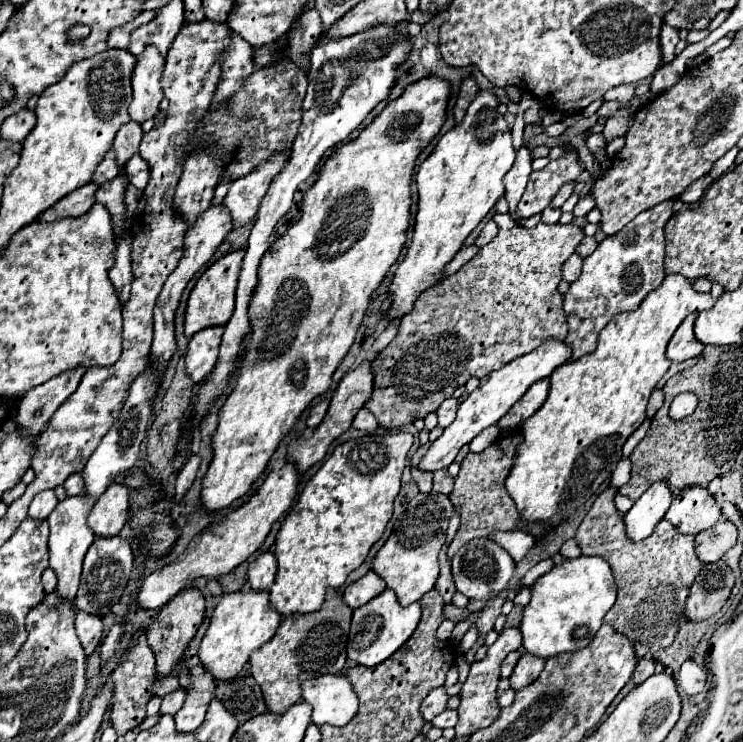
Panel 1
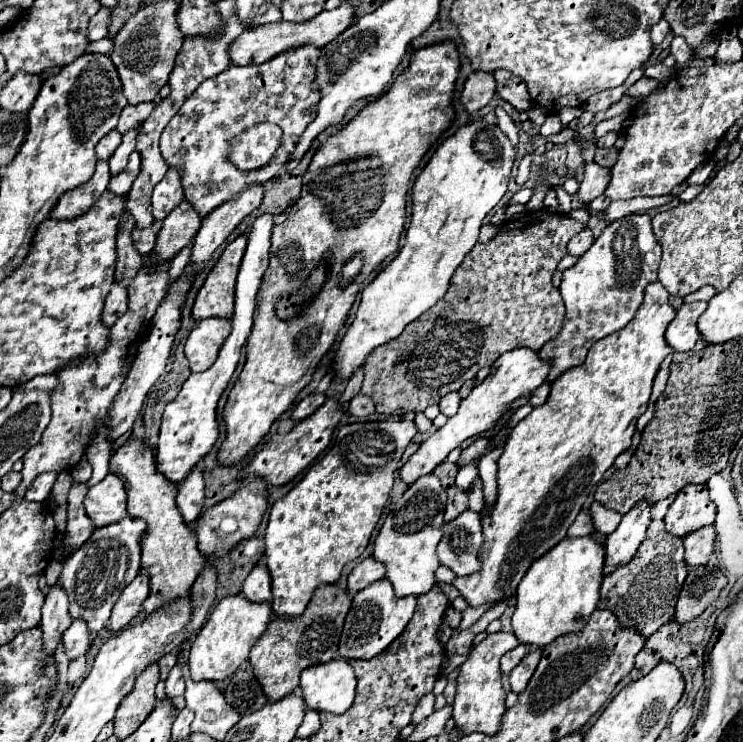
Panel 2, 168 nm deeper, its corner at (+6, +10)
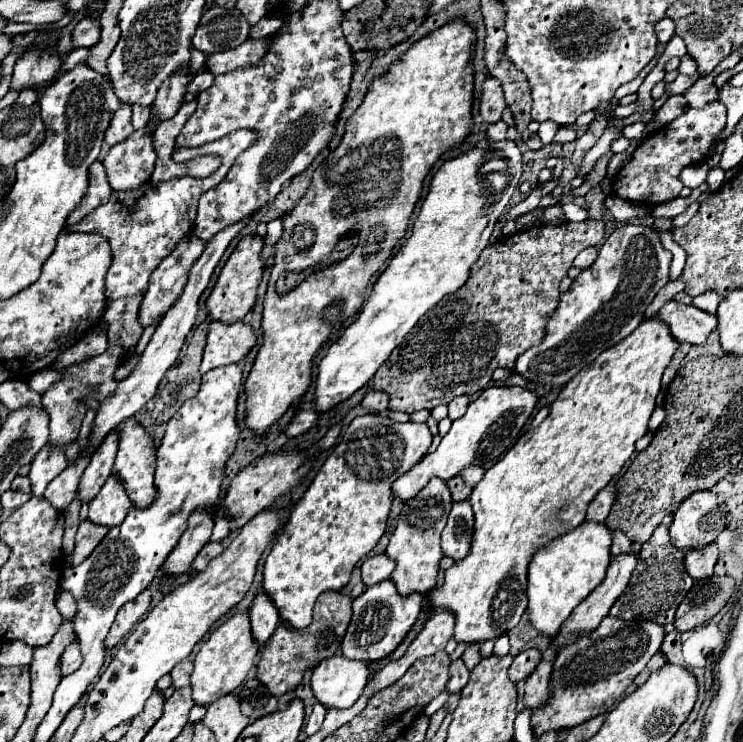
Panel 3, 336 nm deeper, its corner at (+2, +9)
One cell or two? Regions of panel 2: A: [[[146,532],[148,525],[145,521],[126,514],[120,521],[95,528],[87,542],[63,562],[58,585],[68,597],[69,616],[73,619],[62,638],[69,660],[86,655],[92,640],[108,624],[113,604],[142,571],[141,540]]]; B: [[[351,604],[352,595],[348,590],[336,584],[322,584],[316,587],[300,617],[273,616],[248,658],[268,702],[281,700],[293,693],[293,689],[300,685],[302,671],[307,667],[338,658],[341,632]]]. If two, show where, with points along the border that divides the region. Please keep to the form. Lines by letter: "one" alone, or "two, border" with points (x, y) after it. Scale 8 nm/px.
A: two, border (73, 620), (81, 619), (84, 622), (85, 629), (91, 640)
B: one

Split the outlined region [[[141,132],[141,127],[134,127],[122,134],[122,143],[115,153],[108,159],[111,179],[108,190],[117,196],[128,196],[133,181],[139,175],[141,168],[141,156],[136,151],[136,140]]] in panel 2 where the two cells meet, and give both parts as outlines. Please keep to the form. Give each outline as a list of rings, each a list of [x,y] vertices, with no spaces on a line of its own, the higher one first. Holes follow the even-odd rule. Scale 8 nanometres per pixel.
[[[138,126],[122,134],[122,143],[117,147],[111,158],[108,159],[111,176],[118,175],[125,169],[127,162],[129,162],[129,156],[136,151],[136,140],[140,132],[141,127]]]
[[[134,151],[129,156],[129,162],[125,169],[118,175],[112,176],[108,185],[108,190],[115,193],[117,196],[128,196],[133,181],[139,175],[141,168],[141,156],[137,151]]]

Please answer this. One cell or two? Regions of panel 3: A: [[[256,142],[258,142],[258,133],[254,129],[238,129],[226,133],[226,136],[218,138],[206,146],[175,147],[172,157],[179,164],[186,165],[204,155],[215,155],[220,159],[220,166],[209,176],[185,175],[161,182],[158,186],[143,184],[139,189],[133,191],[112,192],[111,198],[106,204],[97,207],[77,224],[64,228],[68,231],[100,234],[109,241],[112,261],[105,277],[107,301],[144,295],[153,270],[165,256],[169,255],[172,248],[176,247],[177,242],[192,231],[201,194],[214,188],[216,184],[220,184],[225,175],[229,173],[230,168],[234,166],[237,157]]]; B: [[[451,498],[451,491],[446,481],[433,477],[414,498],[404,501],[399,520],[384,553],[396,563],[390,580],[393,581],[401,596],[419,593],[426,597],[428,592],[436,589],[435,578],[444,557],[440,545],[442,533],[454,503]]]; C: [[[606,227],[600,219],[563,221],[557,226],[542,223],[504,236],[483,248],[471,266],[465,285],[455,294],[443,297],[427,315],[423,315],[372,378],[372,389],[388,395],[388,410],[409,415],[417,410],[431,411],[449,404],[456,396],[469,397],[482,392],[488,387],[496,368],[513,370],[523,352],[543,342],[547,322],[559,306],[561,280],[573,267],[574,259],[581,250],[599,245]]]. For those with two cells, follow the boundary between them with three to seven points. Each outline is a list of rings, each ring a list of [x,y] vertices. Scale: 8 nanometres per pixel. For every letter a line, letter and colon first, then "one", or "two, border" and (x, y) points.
A: one
B: one
C: one

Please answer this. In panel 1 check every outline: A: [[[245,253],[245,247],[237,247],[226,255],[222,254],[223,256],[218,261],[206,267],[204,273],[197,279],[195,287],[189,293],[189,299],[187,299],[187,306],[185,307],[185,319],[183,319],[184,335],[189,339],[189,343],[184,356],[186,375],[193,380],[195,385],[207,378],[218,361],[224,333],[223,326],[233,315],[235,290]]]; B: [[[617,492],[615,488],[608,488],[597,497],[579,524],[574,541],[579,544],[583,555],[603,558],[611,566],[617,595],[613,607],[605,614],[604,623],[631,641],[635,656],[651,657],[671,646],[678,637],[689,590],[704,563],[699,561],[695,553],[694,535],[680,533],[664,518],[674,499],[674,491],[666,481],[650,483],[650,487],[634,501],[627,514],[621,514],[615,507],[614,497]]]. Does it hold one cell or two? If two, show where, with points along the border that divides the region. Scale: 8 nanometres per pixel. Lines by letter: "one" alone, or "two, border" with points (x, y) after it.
A: two, border (222, 326), (220, 324), (205, 326), (197, 331), (189, 340)
B: two, border (624, 514), (626, 534), (635, 540), (649, 535), (654, 525), (664, 518)

